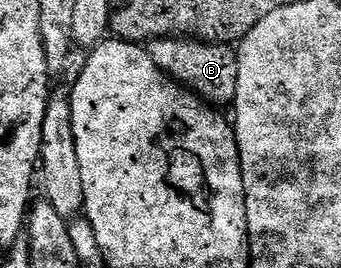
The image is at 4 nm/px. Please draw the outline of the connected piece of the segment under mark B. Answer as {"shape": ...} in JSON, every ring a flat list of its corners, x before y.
{"shape":[[172,38,150,41,153,62,176,84,195,93,212,106,234,105,237,94,239,58,234,47,225,44,204,44,201,40]]}

